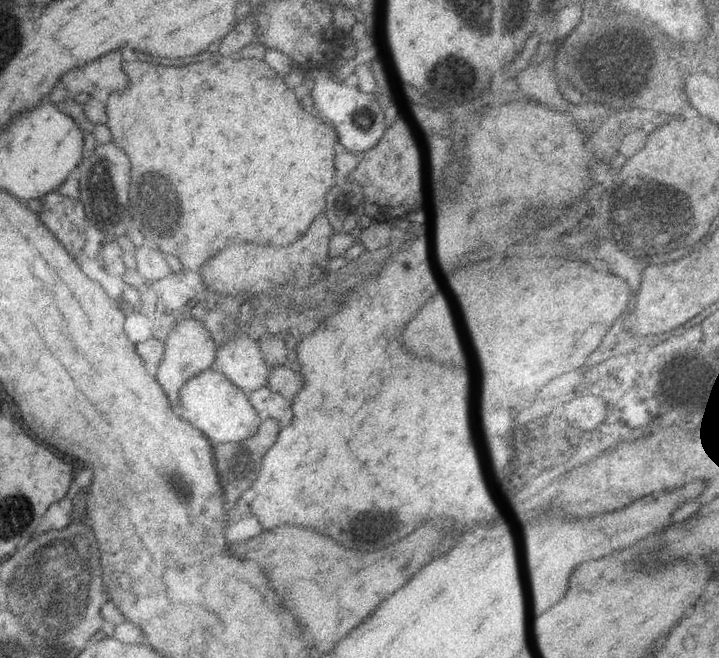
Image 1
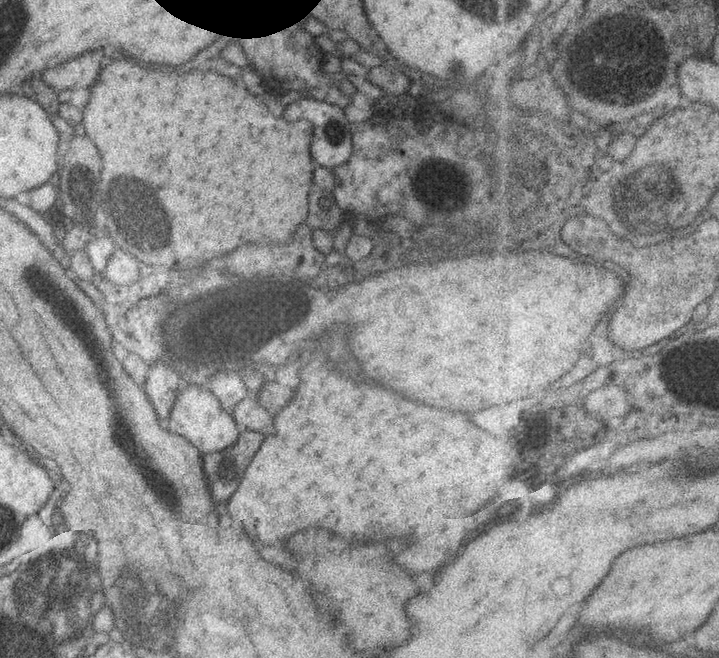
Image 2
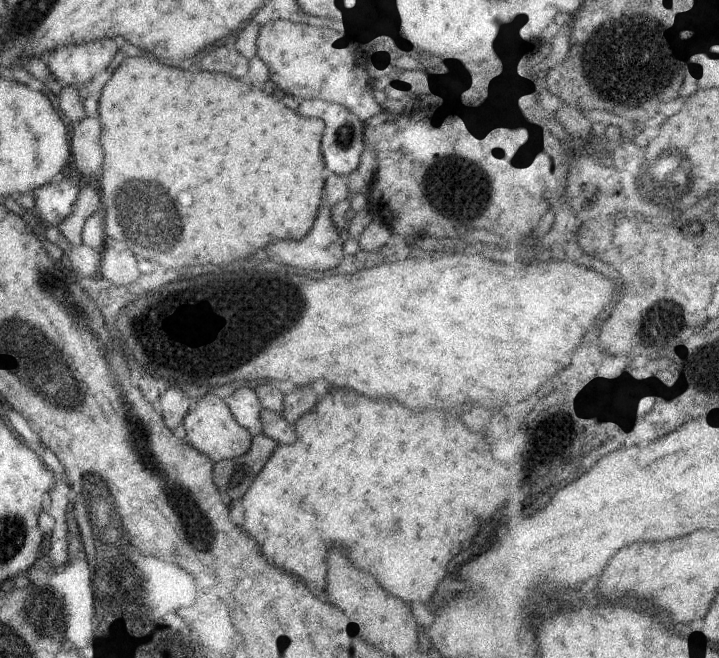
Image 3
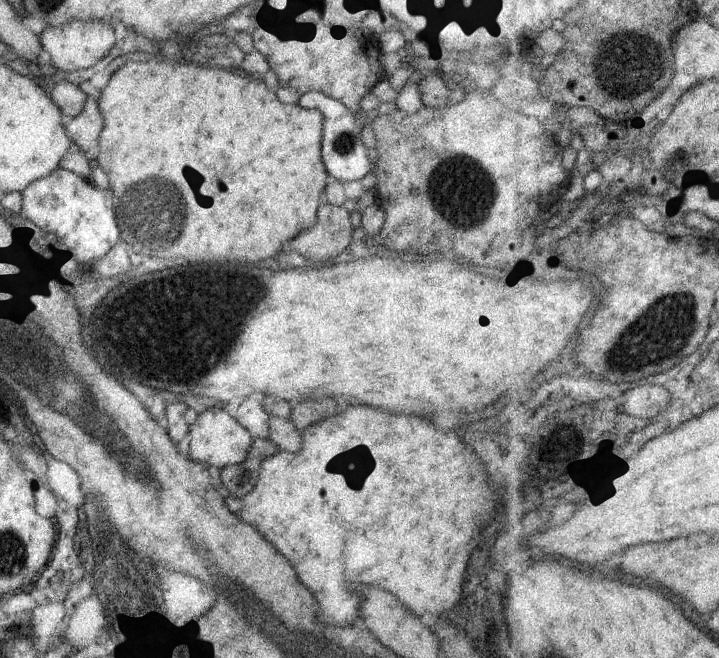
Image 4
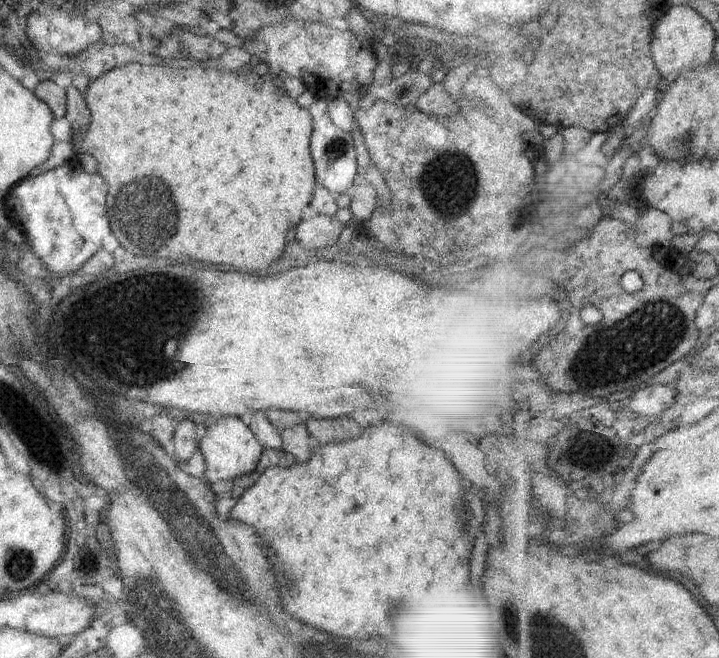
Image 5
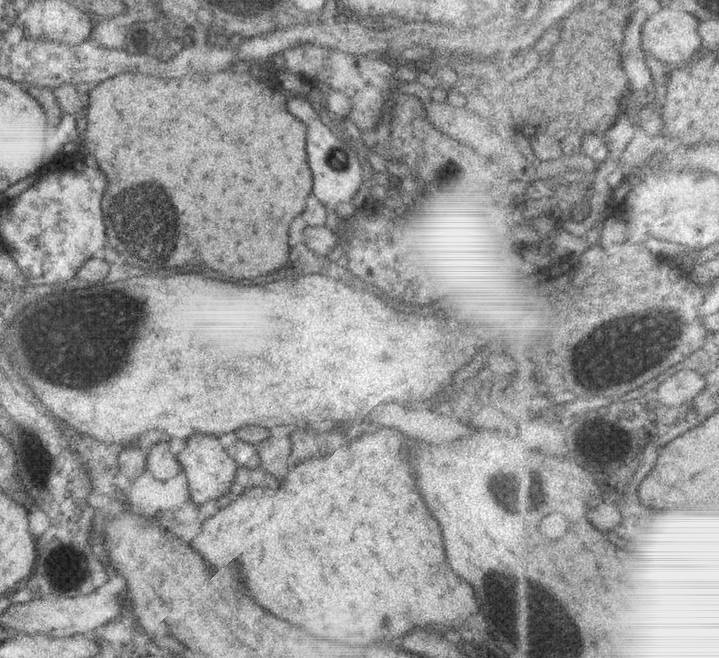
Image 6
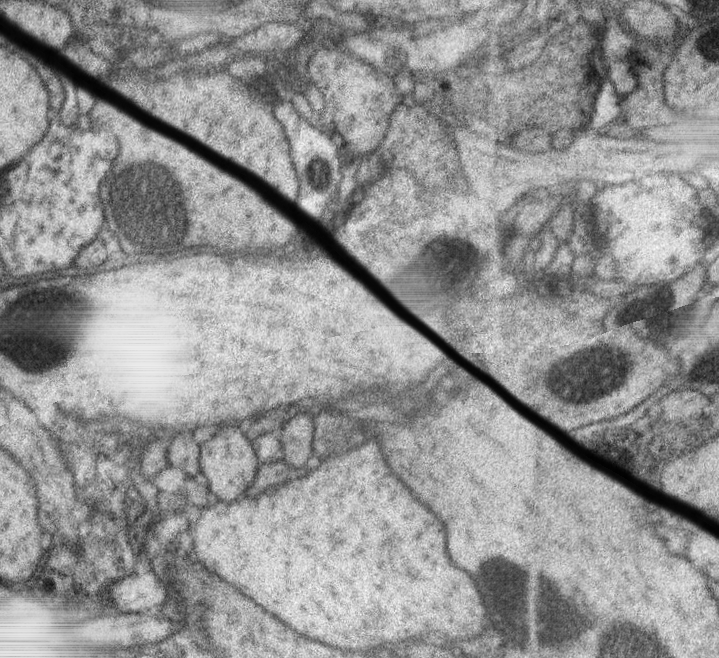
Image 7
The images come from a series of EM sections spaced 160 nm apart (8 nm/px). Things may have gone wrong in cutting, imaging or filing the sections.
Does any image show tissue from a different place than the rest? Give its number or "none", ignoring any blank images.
none

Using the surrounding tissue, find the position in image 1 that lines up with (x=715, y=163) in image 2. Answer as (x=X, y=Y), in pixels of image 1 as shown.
(x=718, y=163)

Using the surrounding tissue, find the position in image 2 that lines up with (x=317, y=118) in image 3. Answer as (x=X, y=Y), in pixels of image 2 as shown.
(x=306, y=120)

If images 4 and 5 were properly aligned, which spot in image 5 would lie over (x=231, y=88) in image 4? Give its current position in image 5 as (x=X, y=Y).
(x=222, y=87)

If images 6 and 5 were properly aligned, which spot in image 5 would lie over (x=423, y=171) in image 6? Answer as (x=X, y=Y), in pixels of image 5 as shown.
(x=422, y=163)

